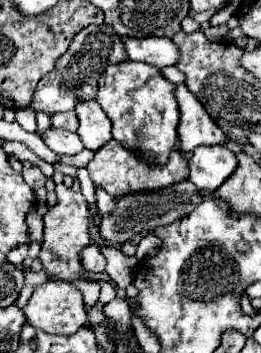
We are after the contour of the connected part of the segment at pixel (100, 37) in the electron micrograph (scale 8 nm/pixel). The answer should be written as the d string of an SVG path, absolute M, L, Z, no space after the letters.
M92 24L86 26L84 30L80 30L76 34L76 38L72 40L68 52L56 62L56 68L52 72L48 72L36 86L34 98L32 98L32 108L36 112L46 112L48 116L56 114L56 112L68 112L74 108L74 104L78 100L92 100L96 98L98 92L98 78L102 74L102 70L110 64L118 64L126 60L126 48L120 40L120 36L114 32L112 26L108 24Z

